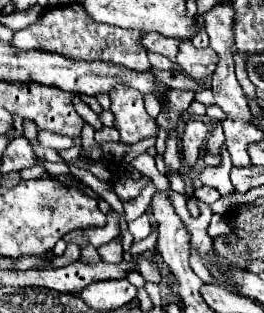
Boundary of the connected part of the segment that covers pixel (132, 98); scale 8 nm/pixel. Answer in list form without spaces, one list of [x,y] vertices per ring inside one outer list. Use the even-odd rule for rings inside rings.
[[[117,87],[109,93],[111,111],[115,115],[115,127],[121,133],[121,143],[133,145],[147,137],[157,137],[159,127],[143,107],[143,95],[129,87]]]

